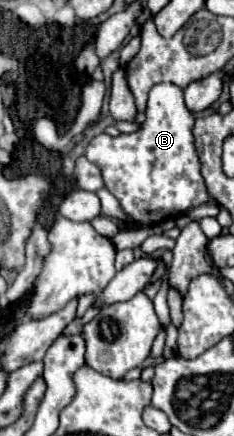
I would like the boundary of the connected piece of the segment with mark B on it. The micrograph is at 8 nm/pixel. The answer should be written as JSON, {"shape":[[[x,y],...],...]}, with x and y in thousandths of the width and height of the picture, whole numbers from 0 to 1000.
{"shape":[[[739,193],[654,197],[620,266],[585,303],[509,307],[491,317],[423,307],[363,344],[363,358],[432,385],[449,431],[509,459],[543,495],[543,505],[517,509],[517,528],[671,518],[791,491],[808,477],[919,463],[859,408],[859,376],[816,303],[833,266],[782,234],[782,206]]]}

